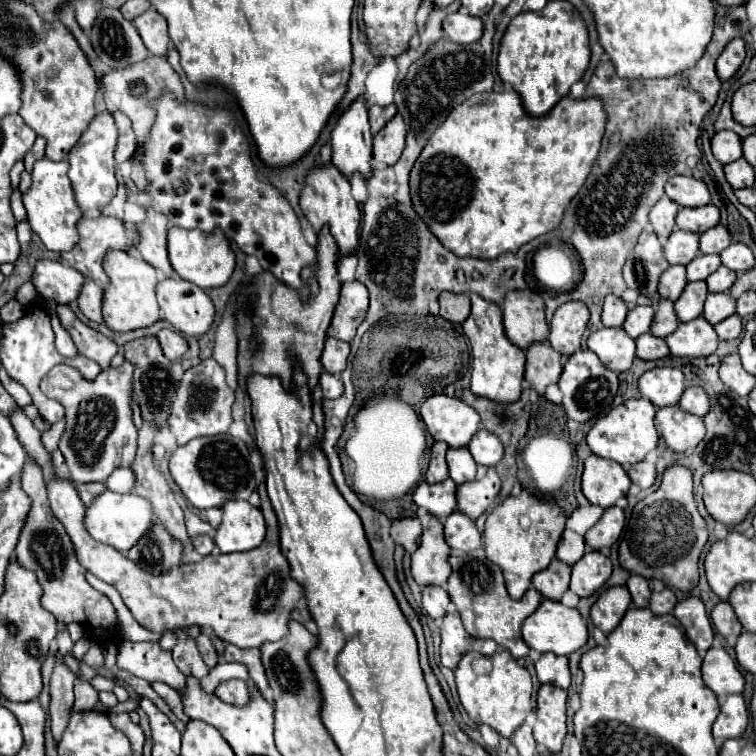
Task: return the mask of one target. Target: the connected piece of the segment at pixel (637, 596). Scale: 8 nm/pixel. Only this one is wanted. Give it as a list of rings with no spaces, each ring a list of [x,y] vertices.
[[[630,575],[628,583],[626,583],[630,595],[632,595],[632,603],[636,607],[648,607],[648,601],[650,601],[650,585],[644,577],[640,575]]]

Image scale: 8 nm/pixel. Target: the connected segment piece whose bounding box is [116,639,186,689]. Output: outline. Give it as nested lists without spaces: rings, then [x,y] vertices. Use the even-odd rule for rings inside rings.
[[[124,639],[124,652],[121,652],[120,647],[116,664],[119,668],[126,669],[132,675],[136,675],[140,679],[146,679],[150,683],[162,681],[162,683],[170,685],[172,689],[184,689],[184,685],[186,685],[186,675],[172,661],[172,653],[166,651],[166,649],[162,649],[158,643],[134,643],[134,641]]]

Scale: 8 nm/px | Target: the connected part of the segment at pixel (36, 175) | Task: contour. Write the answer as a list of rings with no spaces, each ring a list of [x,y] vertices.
[[[36,161],[32,171],[32,187],[24,195],[24,207],[28,211],[28,223],[32,231],[42,239],[42,243],[56,253],[70,251],[78,243],[78,221],[82,219],[82,209],[74,199],[72,183],[68,179],[68,161]]]

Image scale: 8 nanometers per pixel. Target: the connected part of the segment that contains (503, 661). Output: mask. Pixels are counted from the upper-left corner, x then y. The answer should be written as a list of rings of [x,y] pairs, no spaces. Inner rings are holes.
[[[498,651],[492,655],[492,671],[488,675],[476,675],[472,669],[472,661],[476,659],[476,653],[466,653],[458,667],[454,669],[456,675],[456,687],[460,695],[460,703],[470,715],[470,719],[478,725],[490,725],[496,729],[502,737],[510,737],[528,717],[532,711],[530,695],[532,695],[532,681],[528,669],[516,661],[508,651]]]

